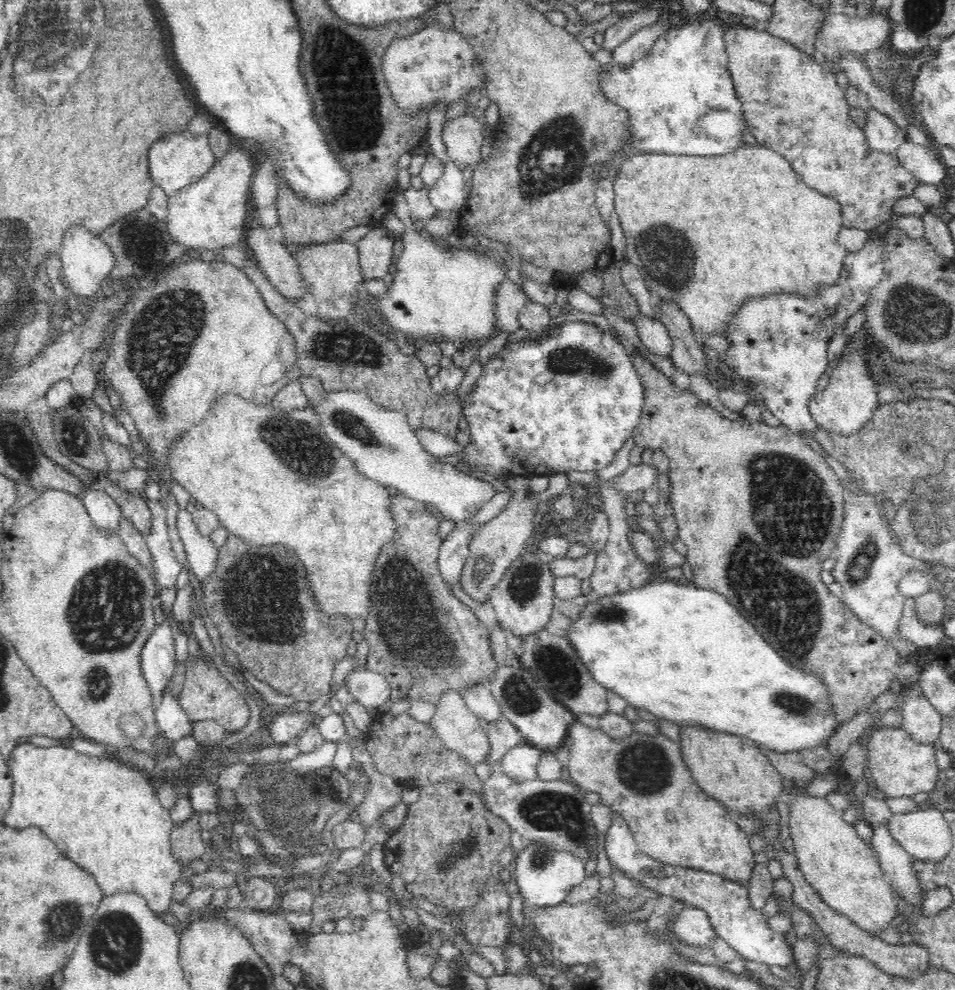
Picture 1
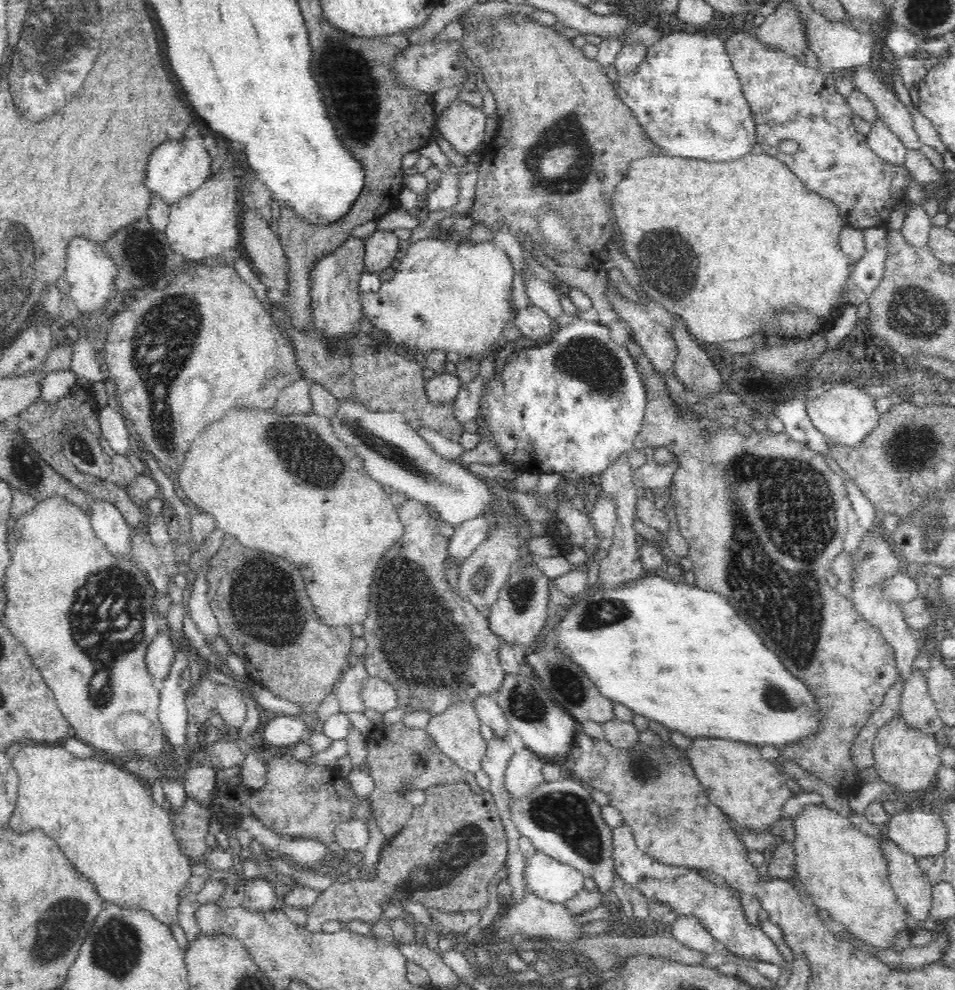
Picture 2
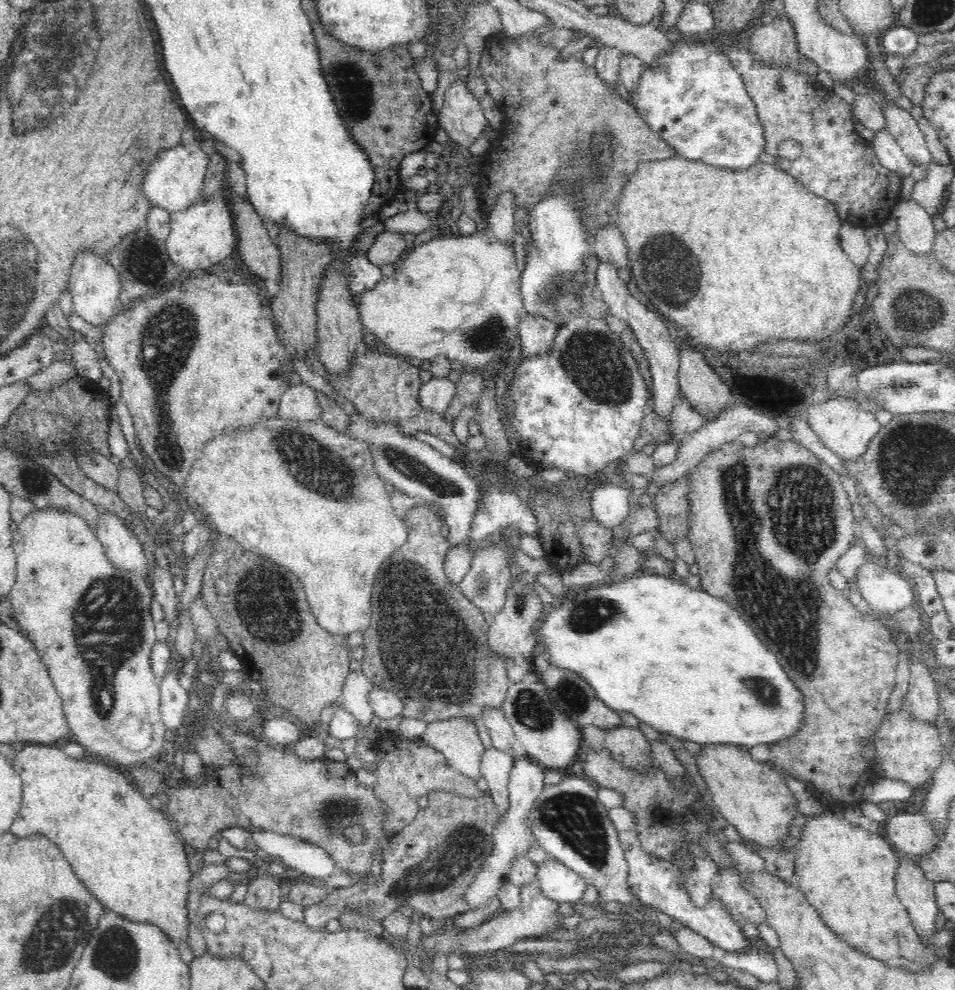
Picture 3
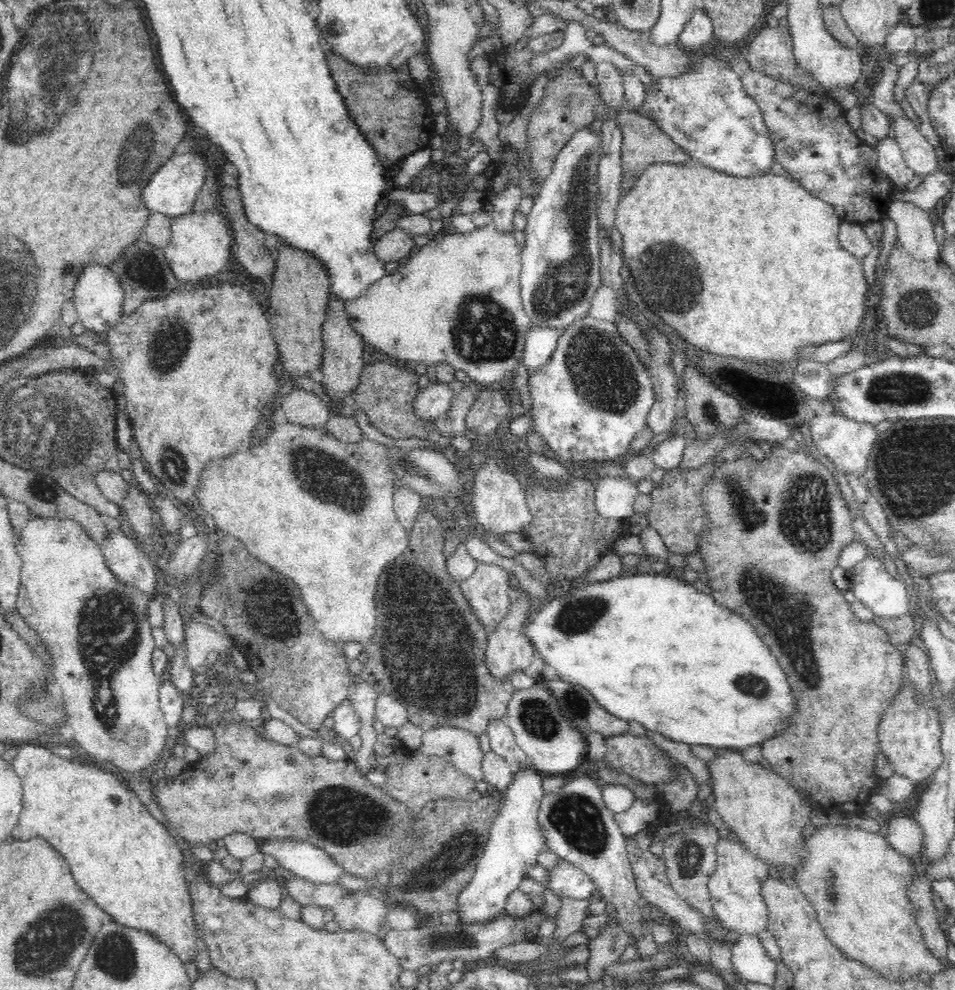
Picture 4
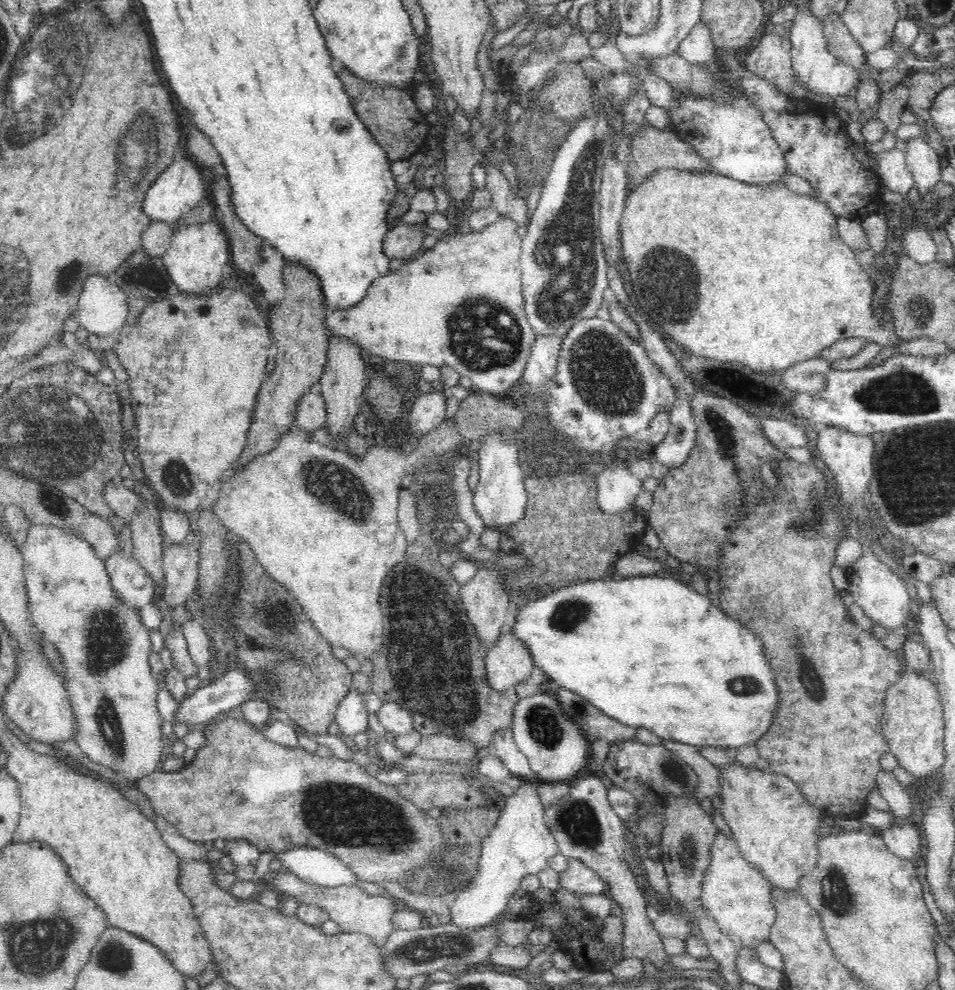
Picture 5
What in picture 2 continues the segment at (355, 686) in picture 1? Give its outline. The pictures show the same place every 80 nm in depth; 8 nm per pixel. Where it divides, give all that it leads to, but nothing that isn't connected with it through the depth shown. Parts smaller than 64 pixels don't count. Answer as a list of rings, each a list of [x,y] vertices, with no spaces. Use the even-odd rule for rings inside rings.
[[[368,677],[363,682],[362,699],[368,709],[380,714],[399,709],[396,690],[380,678]]]

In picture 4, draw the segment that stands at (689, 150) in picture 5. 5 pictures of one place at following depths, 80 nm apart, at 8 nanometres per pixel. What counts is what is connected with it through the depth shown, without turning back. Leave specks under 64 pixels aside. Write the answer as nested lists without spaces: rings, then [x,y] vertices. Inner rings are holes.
[[[623,108],[620,116],[616,116],[618,125],[622,127],[624,142],[621,147],[621,170],[623,178],[621,181],[621,192],[625,195],[633,187],[637,178],[644,172],[645,167],[654,163],[676,163],[676,164],[694,164],[694,159],[672,141],[672,138],[654,123],[640,114],[627,111]]]

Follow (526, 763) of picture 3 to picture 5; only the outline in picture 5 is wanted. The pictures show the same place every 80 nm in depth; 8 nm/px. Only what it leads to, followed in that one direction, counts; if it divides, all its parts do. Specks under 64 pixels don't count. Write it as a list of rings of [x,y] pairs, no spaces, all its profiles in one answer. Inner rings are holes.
[[[516,783],[517,791],[507,798],[498,822],[481,843],[479,872],[467,891],[458,893],[450,911],[450,922],[460,928],[488,927],[521,887],[526,875],[537,875],[549,867],[549,860],[559,854],[558,843],[545,821],[545,808],[538,797],[536,783]]]

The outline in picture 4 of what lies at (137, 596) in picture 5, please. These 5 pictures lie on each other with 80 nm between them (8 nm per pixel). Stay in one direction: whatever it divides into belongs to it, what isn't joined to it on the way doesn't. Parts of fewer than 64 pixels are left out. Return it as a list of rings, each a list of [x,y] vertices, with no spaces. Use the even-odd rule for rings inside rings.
[[[127,528],[125,531],[110,530],[103,552],[119,583],[138,588],[144,596],[155,597],[157,570],[144,550],[133,540]]]

